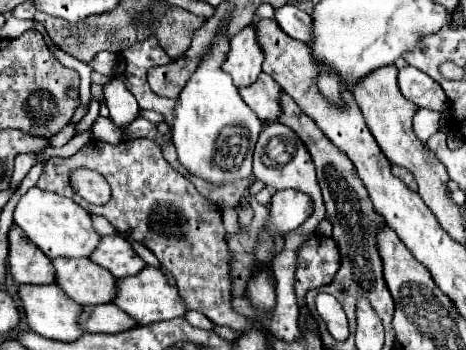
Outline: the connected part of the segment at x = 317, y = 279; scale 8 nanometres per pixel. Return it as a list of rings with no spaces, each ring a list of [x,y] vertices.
[[[311,237],[299,247],[299,259],[295,269],[295,295],[299,307],[305,307],[305,293],[321,285],[333,283],[339,271],[339,251],[331,237]]]

